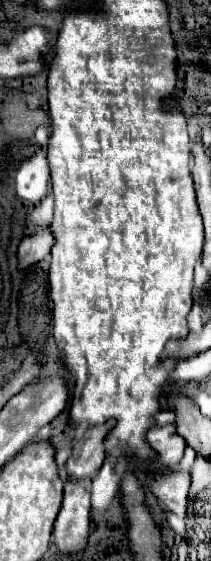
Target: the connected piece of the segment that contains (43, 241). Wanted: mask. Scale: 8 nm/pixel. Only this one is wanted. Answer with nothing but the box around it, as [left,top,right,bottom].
[17,228,53,270]

